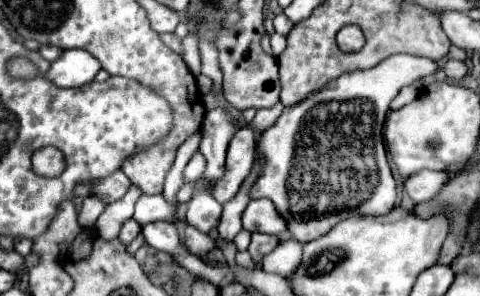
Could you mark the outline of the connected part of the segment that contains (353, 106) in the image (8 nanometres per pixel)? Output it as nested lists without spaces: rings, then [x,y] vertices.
[[[392,55],[372,69],[344,73],[334,81],[334,89],[326,87],[312,93],[298,105],[286,107],[280,119],[262,133],[258,141],[258,153],[266,157],[266,169],[252,187],[252,199],[266,197],[274,203],[276,211],[288,223],[288,233],[298,243],[308,243],[328,233],[336,223],[350,215],[380,215],[388,213],[396,201],[396,183],[390,173],[386,149],[382,141],[382,127],[390,107],[390,101],[398,95],[404,85],[414,83],[436,71],[436,63],[428,57],[414,55]]]

